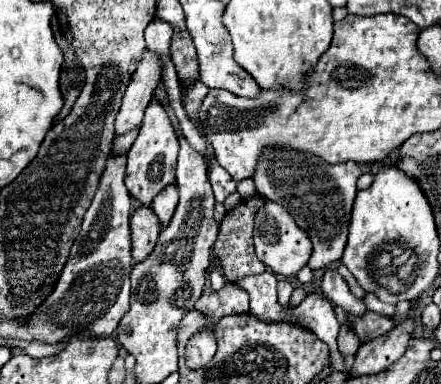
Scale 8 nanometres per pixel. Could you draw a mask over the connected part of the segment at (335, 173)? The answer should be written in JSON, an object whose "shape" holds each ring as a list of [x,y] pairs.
{"shape":[[[274,149],[256,167],[256,189],[260,195],[284,205],[298,227],[302,227],[312,245],[312,257],[308,261],[310,269],[322,269],[340,261],[346,237],[348,237],[348,217],[352,211],[352,201],[356,197],[356,179],[360,177],[358,163],[328,165],[318,157],[308,157],[306,153],[288,153],[288,149]]]}

